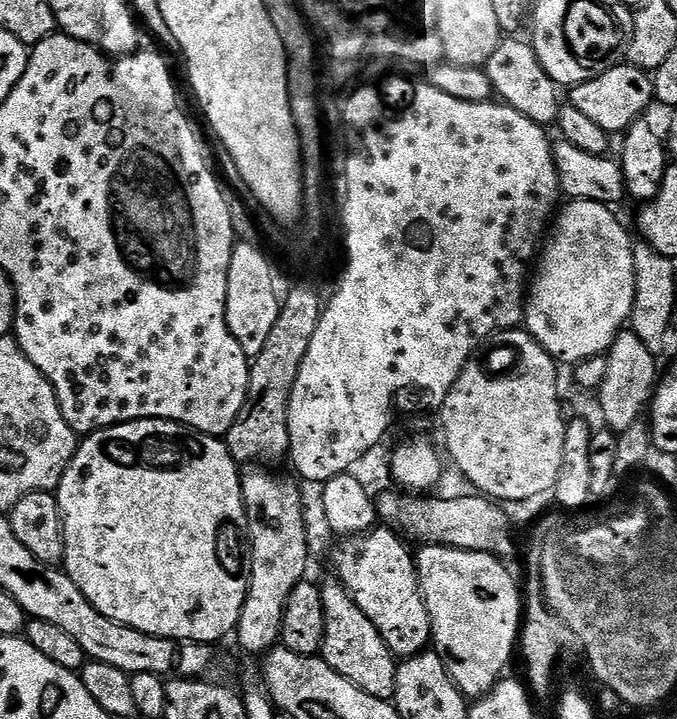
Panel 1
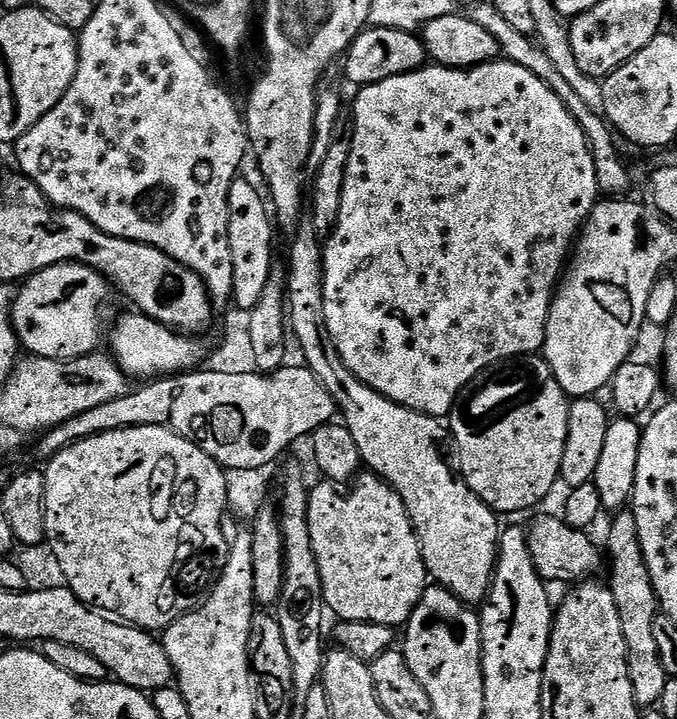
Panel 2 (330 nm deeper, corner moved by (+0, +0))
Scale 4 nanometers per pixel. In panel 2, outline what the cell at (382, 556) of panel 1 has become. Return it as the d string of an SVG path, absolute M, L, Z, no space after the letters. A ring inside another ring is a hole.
M361 475L347 490L339 484L320 482L317 488L315 485L309 491L310 542L314 542L314 554L322 574L327 611L340 620L374 622L396 628L407 625L425 588L429 587L430 577L420 553L416 527L412 525L402 498L381 476L367 475Z

